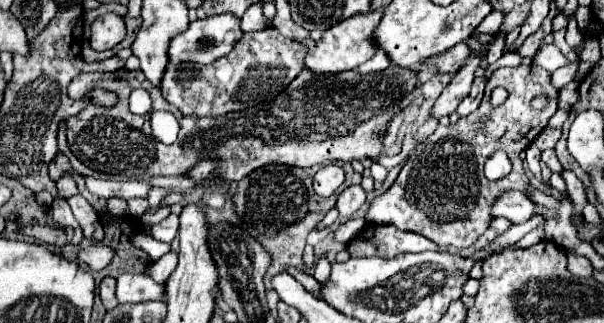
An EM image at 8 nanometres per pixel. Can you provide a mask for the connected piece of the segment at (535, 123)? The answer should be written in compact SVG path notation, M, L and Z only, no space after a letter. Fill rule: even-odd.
M520 65L514 69L496 69L486 85L486 93L480 107L468 117L462 117L448 127L438 125L438 129L428 139L416 145L414 153L404 163L392 187L378 197L376 207L368 207L366 223L390 223L398 229L414 231L428 237L438 247L464 249L474 245L474 241L488 229L492 221L490 211L500 193L508 189L518 189L526 195L530 181L524 173L520 153L548 125L548 119L556 113L556 109L558 91L550 83L550 73L542 67ZM498 85L508 91L508 99L498 109L492 109L490 93ZM540 95L548 99L544 111L536 111L530 105L532 99ZM500 149L508 153L512 161L512 171L498 181L490 181L484 177L484 163L492 153Z

